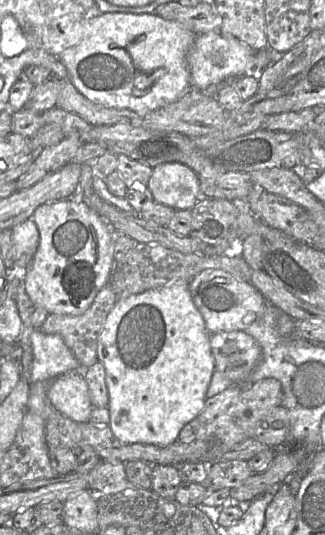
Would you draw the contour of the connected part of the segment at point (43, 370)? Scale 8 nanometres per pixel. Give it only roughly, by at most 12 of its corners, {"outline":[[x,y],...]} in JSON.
{"outline":[[34,329],[29,389],[82,367],[63,339]]}

